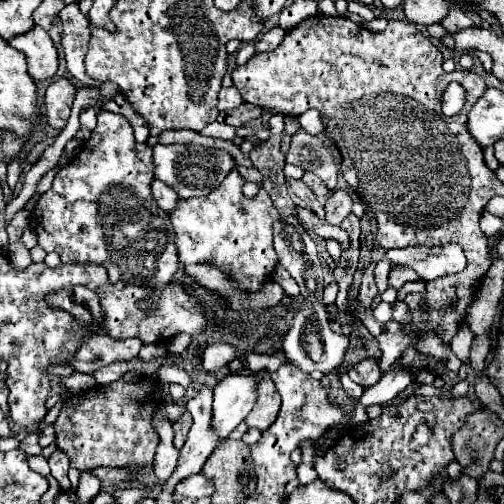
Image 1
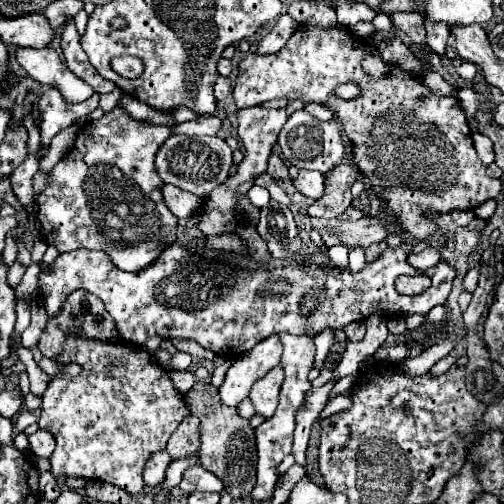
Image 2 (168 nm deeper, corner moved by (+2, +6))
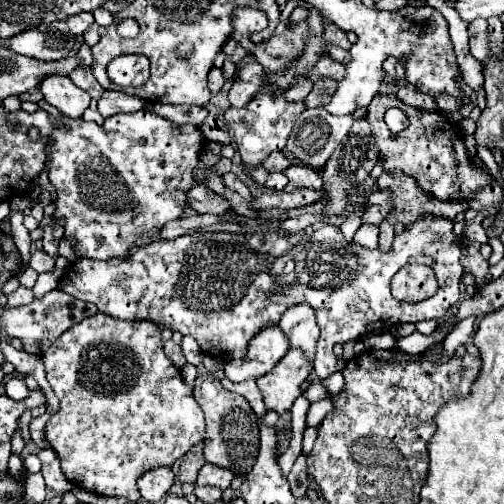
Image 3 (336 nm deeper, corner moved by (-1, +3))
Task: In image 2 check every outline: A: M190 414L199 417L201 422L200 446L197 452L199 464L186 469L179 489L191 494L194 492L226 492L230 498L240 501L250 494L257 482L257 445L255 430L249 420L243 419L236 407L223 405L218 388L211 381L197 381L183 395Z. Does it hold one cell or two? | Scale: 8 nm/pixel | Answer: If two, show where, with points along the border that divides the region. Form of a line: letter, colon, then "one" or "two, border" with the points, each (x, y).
A: two, border (199, 465), (212, 472), (222, 482), (223, 491)

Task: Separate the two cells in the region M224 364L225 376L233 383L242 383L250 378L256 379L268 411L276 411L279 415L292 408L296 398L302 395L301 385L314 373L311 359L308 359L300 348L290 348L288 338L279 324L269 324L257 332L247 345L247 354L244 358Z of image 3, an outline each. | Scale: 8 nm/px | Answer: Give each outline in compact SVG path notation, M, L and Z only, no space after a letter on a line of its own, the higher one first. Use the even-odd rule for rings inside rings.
M269 324L251 338L244 358L224 363L225 376L233 383L259 379L274 371L274 366L286 357L288 350L290 346L283 329L279 324Z
M290 348L286 357L283 357L282 361L279 361L274 366L274 371L267 372L267 375L256 379L257 387L262 393L263 401L268 411L276 411L281 415L286 410L290 410L296 398L302 395L301 385L313 373L312 361L308 359L307 355L304 355L304 351L300 351L300 348Z

